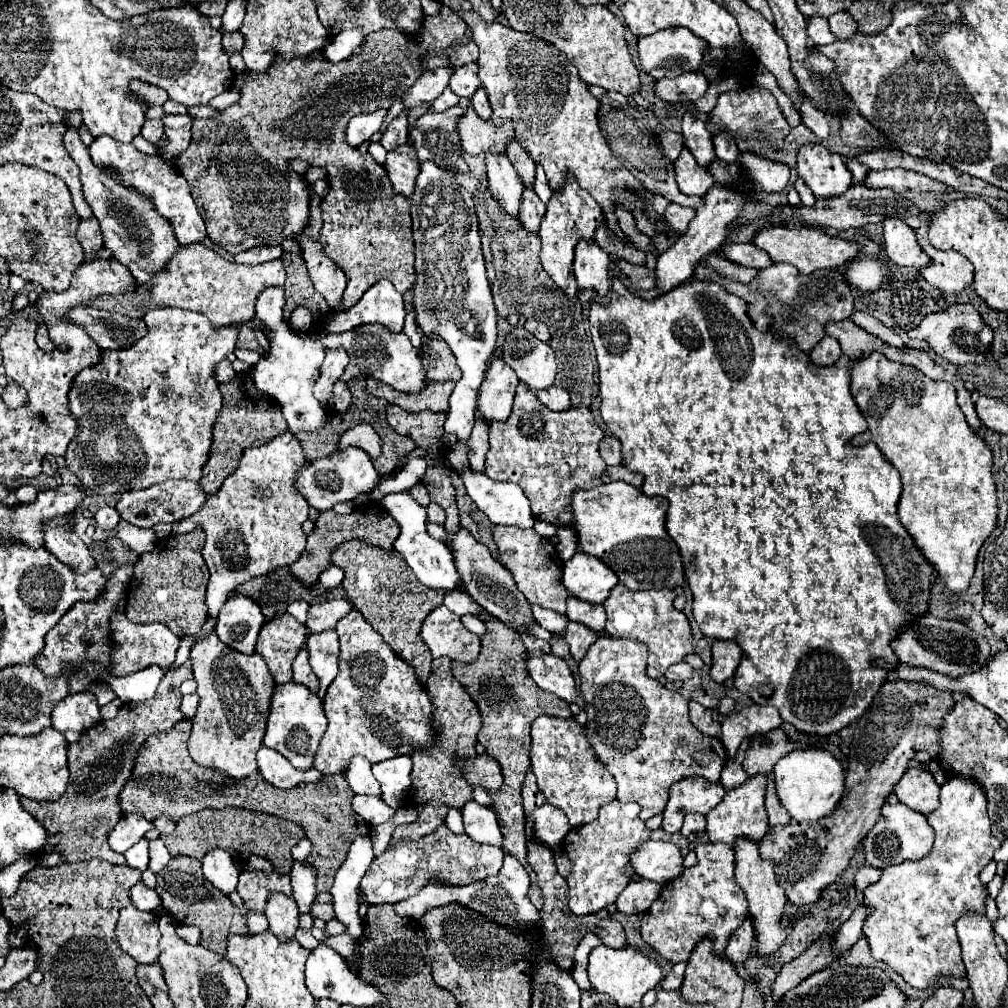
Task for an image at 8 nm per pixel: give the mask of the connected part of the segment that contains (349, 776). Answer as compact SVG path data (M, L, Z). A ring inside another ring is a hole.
M357 756L349 762L347 770L343 772L345 780L349 782L351 790L355 794L363 794L363 796L375 796L381 798L381 786L379 782L373 778L371 774L371 762L363 756Z

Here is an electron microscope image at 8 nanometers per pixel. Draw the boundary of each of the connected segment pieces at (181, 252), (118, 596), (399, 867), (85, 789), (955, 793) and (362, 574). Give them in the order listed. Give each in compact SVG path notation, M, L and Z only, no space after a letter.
M193 242L193 246L179 246L177 254L173 254L165 268L151 278L149 286L135 282L133 288L143 296L147 306L193 310L205 314L213 326L231 326L245 324L255 316L255 300L265 286L283 286L283 282L285 270L281 260L243 266L225 260L221 252L207 248L203 242Z
M121 566L117 568L105 584L105 590L101 590L99 598L93 602L77 602L73 604L67 614L57 622L55 628L49 630L45 638L45 648L41 656L37 658L35 666L47 674L47 676L65 676L69 678L69 694L87 692L91 684L97 680L109 680L113 674L109 672L111 654L113 654L113 640L109 634L109 618L113 616L113 610L121 606L125 610L127 606L127 586L133 574L133 566Z
M441 826L421 842L401 840L401 844L387 848L385 854L371 862L365 878L361 880L361 890L369 904L395 904L417 894L417 890L421 890L425 882L433 882L433 878L437 878L437 882L449 882L449 886L467 886L469 882L481 882L483 878L497 874L501 866L501 848L473 842L467 834L453 834L447 826Z
M187 660L183 666L173 668L161 680L155 698L145 702L127 702L121 706L119 714L113 720L103 720L97 726L85 730L81 740L69 744L67 760L69 760L69 784L67 792L57 802L35 802L29 798L21 798L21 806L43 824L47 830L47 842L43 852L37 856L45 856L57 852L65 862L81 862L81 860L107 860L117 866L127 866L123 854L111 850L107 834L119 822L121 810L117 806L117 796L129 778L133 768L133 756L141 748L143 740L153 732L171 730L185 716L181 714L181 690L183 680L193 678L191 662Z
M949 778L941 786L941 806L927 816L931 828L935 830L935 846L933 850L917 860L917 862L901 862L897 866L889 866L883 870L881 880L873 886L865 888L863 904L869 906L869 918L865 920L863 934L871 946L871 954L875 960L885 962L897 974L905 978L915 988L931 988L937 976L953 976L965 978L965 964L961 955L961 946L955 930L957 918L967 912L985 914L987 890L979 880L979 872L993 860L993 852L1001 846L997 838L993 838L987 818L987 800L985 792L973 780L965 778Z
M359 540L337 546L331 560L335 566L345 570L343 586L355 610L365 616L365 620L385 638L389 648L395 650L401 660L413 666L417 680L425 684L433 668L433 658L425 642L421 642L421 622L443 604L447 592L421 586L409 566L405 566L401 554L397 554L395 550L383 550Z

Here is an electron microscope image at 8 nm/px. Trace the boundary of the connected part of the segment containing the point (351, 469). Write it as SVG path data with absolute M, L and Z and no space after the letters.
M349 446L343 452L331 454L329 458L313 460L305 466L303 472L299 472L297 478L297 490L305 496L305 500L321 510L333 508L337 502L349 502L361 492L371 492L373 486L379 482L379 474L369 458L369 454L359 446Z

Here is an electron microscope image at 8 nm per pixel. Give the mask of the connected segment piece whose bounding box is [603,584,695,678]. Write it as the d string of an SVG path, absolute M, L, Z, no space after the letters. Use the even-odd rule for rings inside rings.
M617 584L609 598L605 600L607 612L607 626L605 632L613 638L629 638L647 644L649 658L647 658L647 674L649 678L661 678L671 664L683 662L685 656L693 654L693 634L689 620L683 612L675 610L673 600L675 592L671 588L663 590L647 590L647 592L633 592L623 584Z

